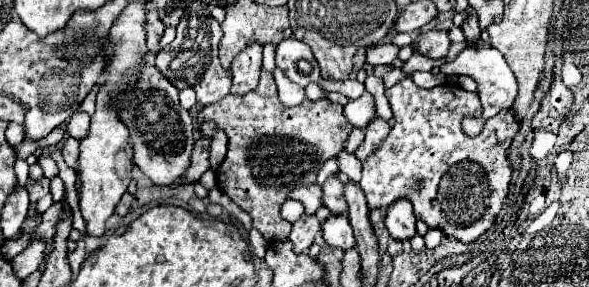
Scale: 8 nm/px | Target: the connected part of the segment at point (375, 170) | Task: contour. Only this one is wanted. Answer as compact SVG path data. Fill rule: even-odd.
M408 77L386 89L386 97L394 113L394 127L382 145L364 161L362 171L362 189L368 197L370 209L388 209L394 201L406 197L414 207L416 219L422 219L430 229L440 229L446 237L454 237L462 243L476 241L494 225L494 219L498 217L508 195L512 163L506 151L520 131L518 121L510 111L502 111L488 119L476 137L468 137L462 131L462 121L464 117L480 117L482 107L478 95L464 91L458 83L444 83L432 89L422 89ZM412 181L422 181L418 195L412 195Z

